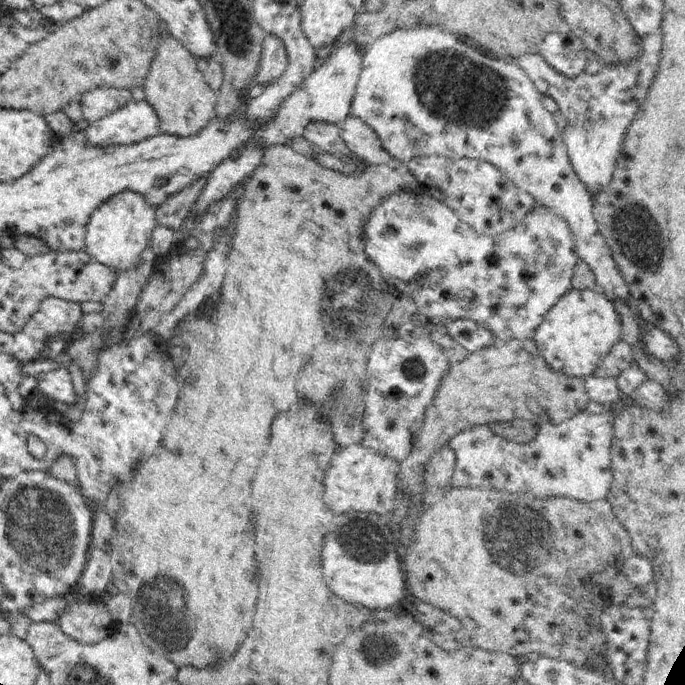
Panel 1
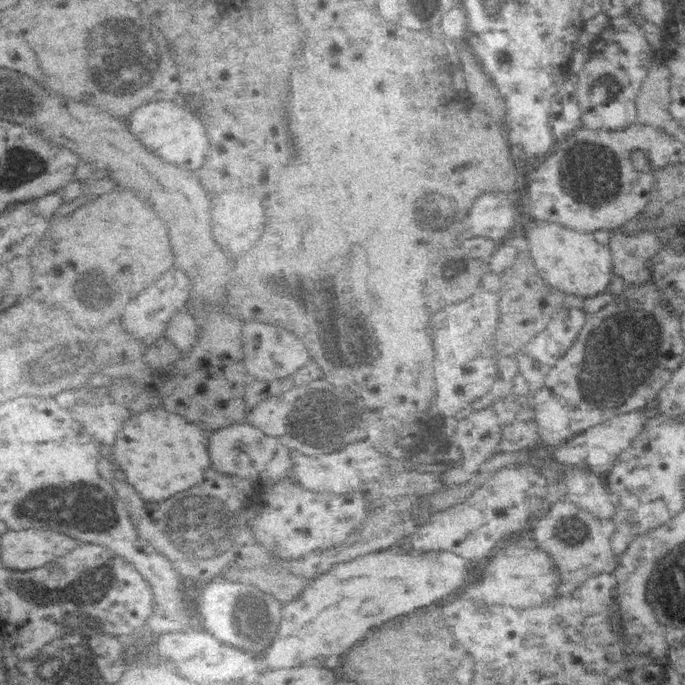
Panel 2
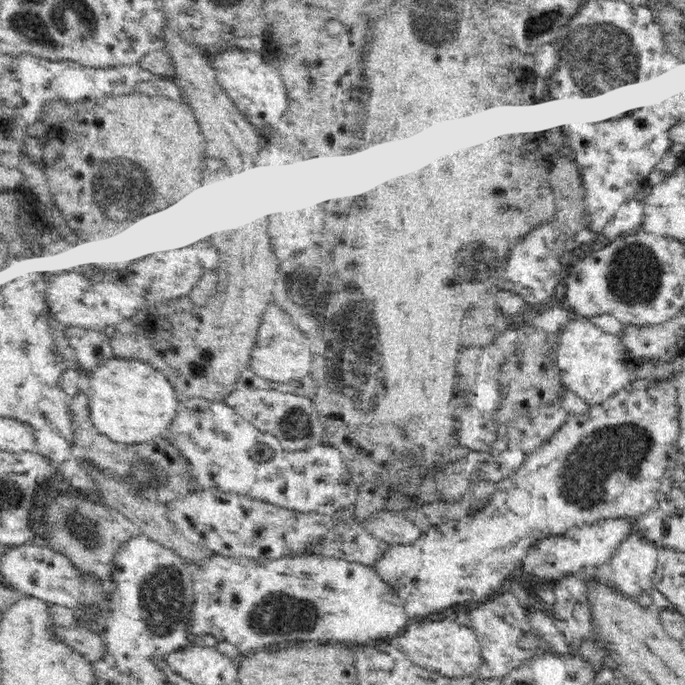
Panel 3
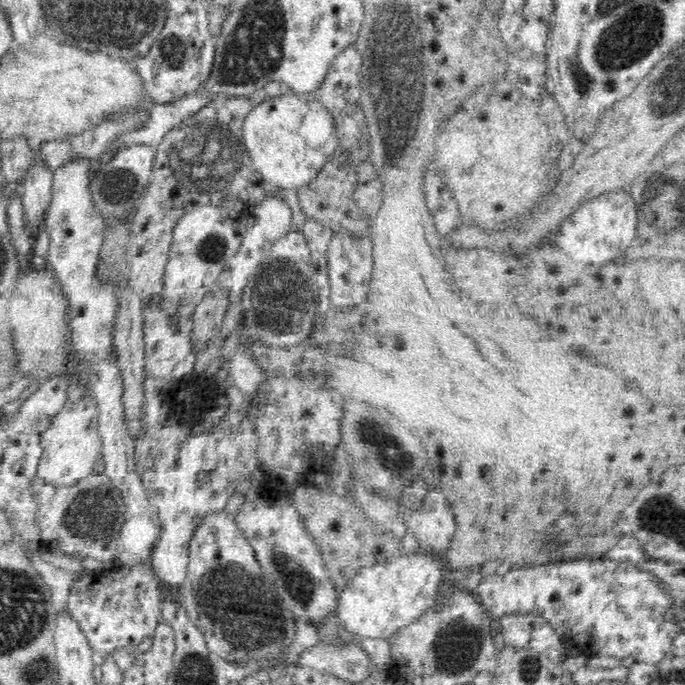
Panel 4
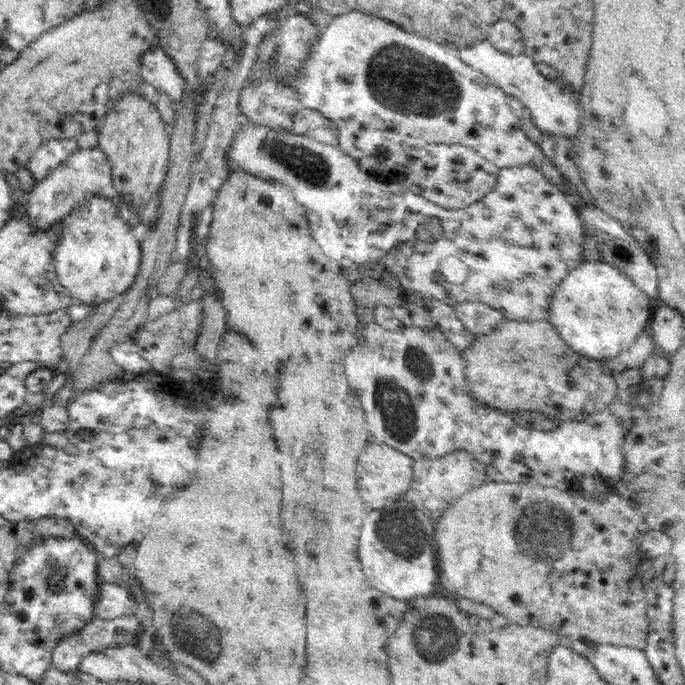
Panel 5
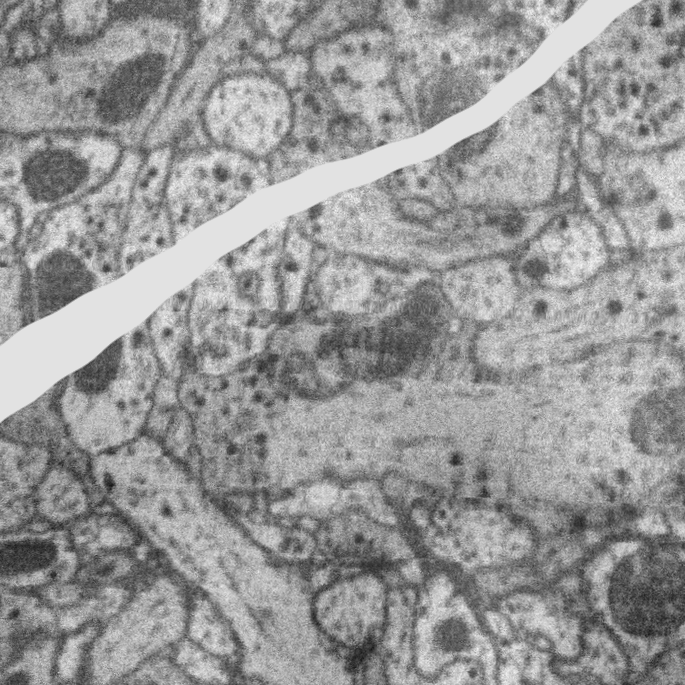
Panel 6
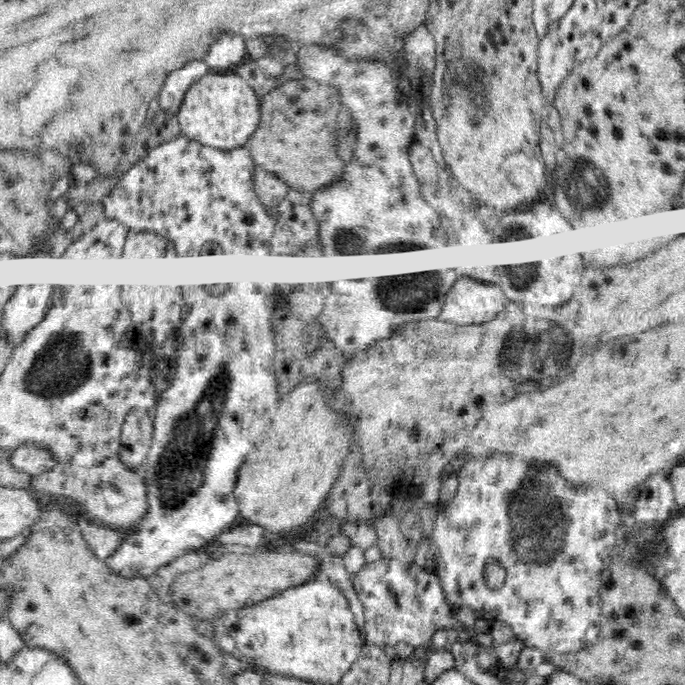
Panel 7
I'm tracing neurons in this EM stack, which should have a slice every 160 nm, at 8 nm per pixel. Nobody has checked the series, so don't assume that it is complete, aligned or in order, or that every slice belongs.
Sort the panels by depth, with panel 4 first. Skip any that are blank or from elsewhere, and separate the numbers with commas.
4, 2, 3, 6, 1, 5, 7

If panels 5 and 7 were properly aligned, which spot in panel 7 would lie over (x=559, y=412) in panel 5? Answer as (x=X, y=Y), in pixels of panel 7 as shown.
(x=334, y=116)

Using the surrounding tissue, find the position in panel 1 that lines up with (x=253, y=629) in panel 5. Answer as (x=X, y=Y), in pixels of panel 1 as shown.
(x=212, y=611)

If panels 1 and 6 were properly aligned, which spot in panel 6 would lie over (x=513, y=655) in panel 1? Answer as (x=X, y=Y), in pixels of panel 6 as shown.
(x=577, y=83)

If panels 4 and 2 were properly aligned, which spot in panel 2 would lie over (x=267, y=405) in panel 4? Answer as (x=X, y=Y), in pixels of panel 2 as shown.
(x=439, y=395)

